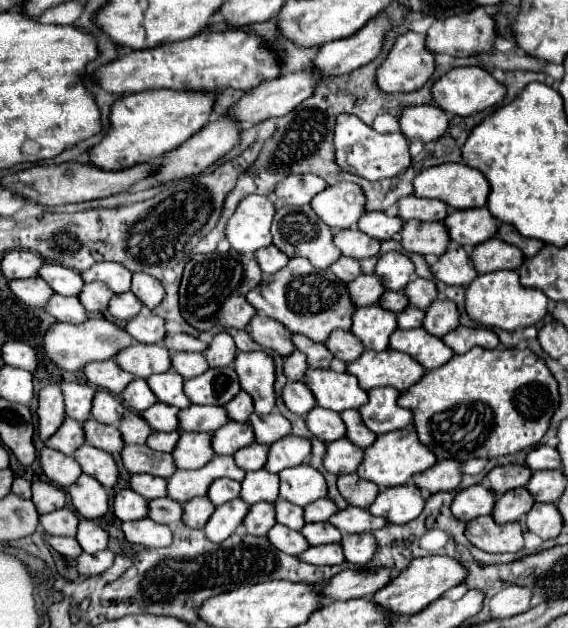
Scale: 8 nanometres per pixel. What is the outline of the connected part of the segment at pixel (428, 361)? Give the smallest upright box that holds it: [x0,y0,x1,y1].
[390,327,452,371]

